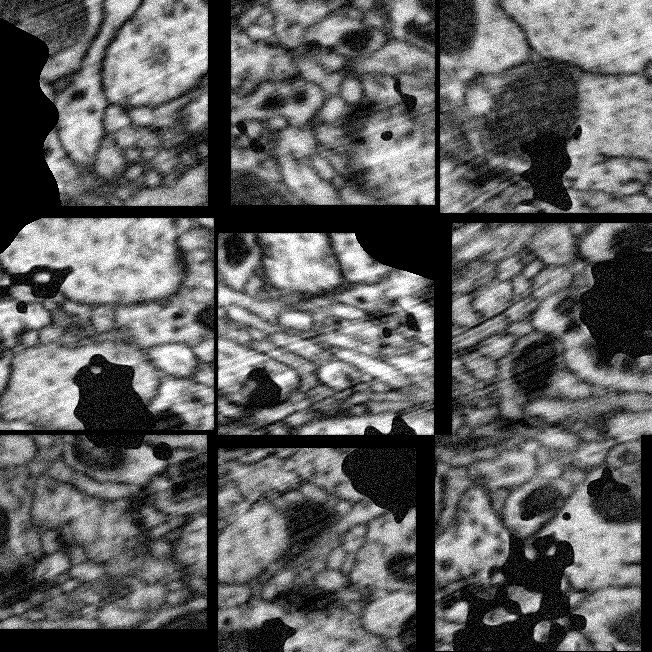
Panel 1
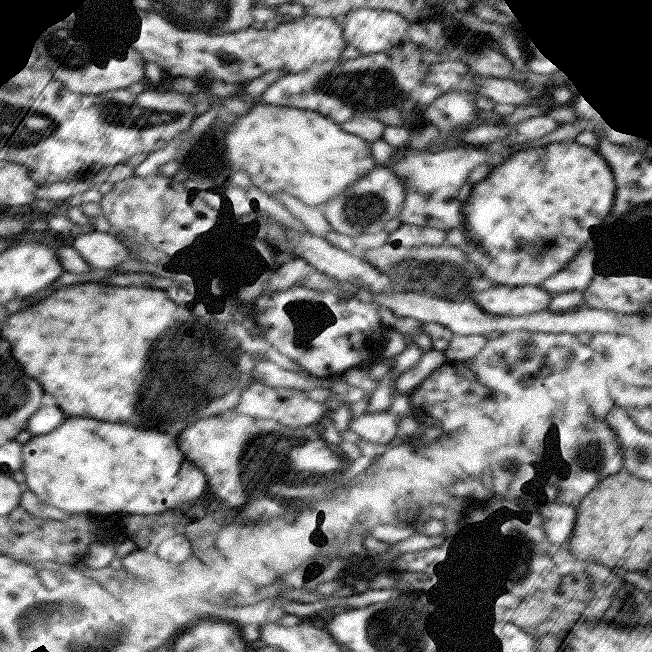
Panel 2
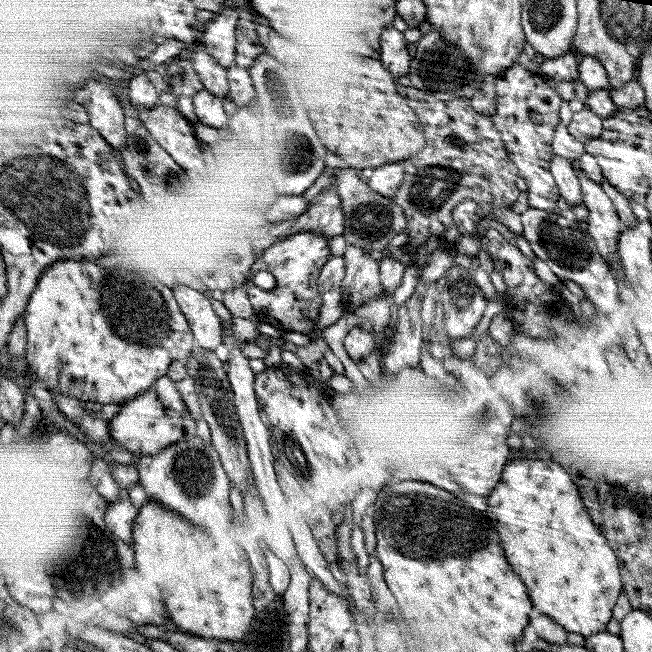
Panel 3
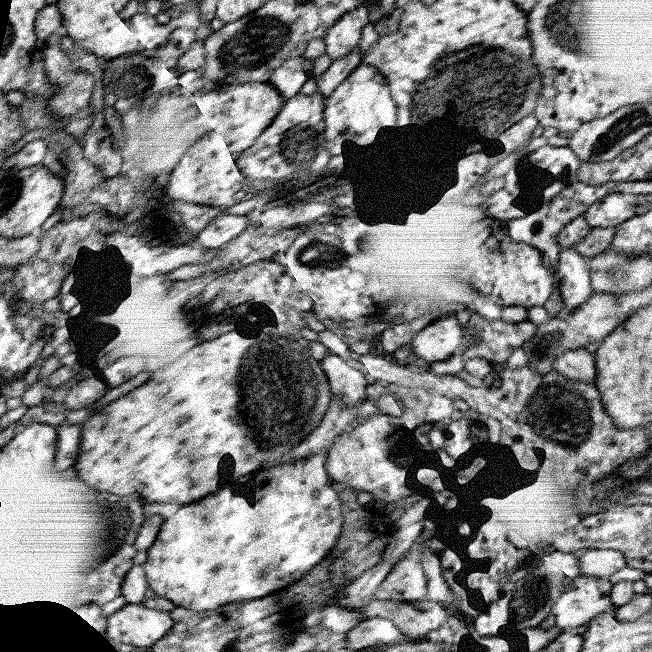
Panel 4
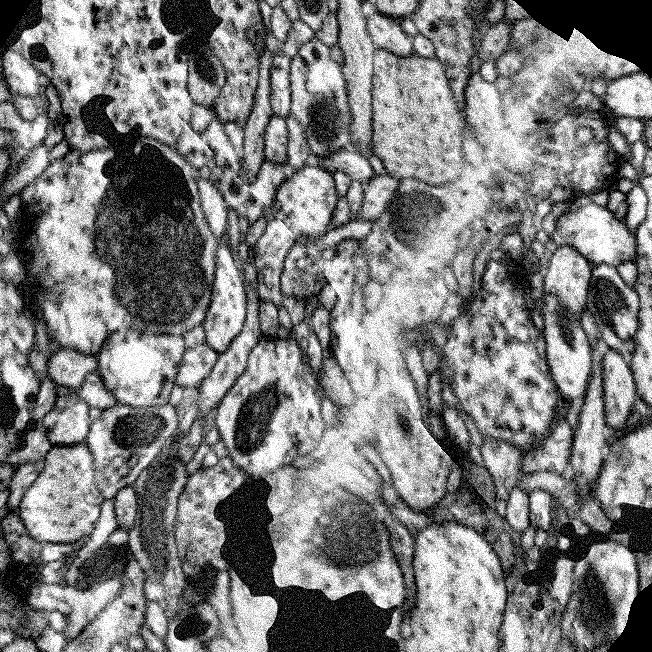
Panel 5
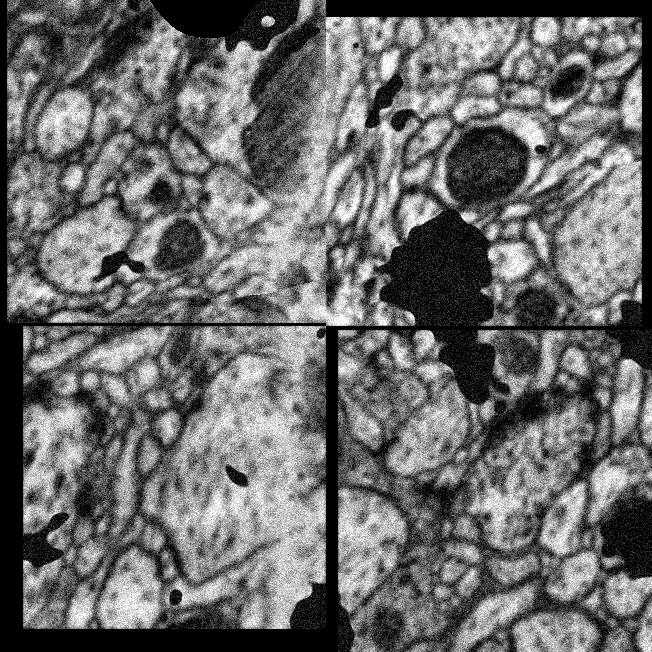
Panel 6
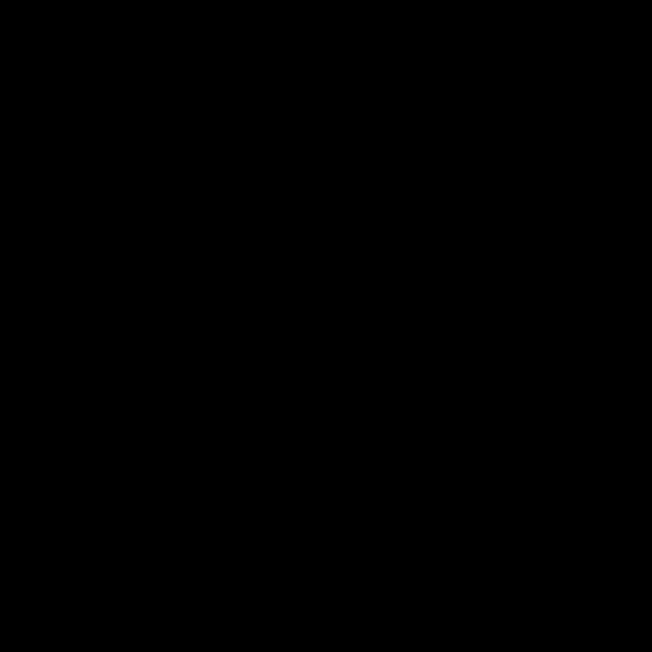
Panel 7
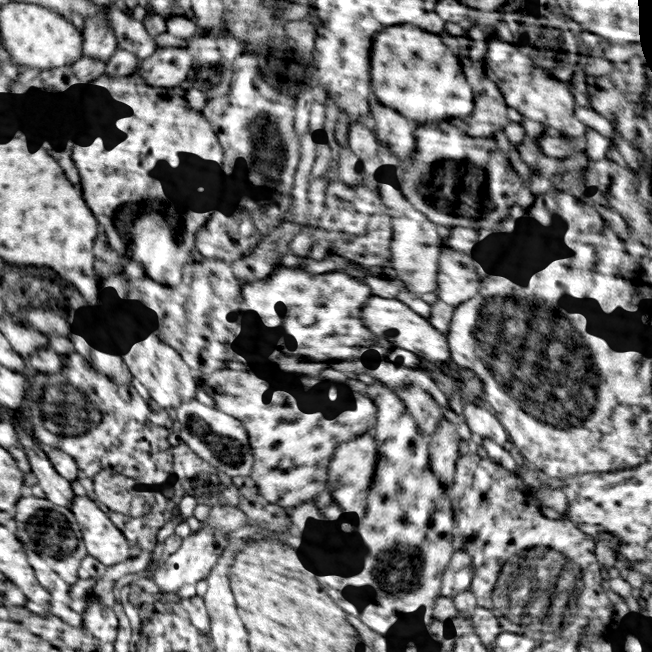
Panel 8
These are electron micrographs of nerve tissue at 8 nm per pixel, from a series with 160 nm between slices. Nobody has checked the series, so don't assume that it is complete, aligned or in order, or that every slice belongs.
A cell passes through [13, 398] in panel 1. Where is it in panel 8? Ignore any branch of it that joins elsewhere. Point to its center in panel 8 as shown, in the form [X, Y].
[294, 628]

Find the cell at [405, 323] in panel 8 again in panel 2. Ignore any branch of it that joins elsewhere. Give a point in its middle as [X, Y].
[510, 299]

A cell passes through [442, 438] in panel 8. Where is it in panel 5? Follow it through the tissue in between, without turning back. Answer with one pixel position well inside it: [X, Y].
[275, 141]

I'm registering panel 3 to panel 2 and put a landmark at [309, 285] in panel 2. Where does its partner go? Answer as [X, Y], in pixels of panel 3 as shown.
[279, 470]

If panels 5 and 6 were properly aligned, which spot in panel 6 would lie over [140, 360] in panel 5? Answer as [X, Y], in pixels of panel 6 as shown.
[230, 186]

